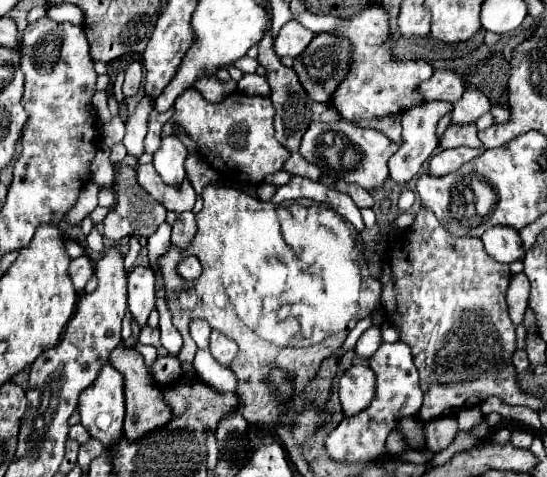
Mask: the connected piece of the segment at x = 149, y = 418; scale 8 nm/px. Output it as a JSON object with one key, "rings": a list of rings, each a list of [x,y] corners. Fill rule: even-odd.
{"rings":[[[123,341],[109,353],[109,363],[125,377],[125,435],[127,439],[137,439],[145,431],[153,431],[153,427],[161,427],[161,423],[167,423],[169,407],[161,403],[161,389],[151,383],[149,373],[145,371],[143,357],[137,349],[125,347]]]}

